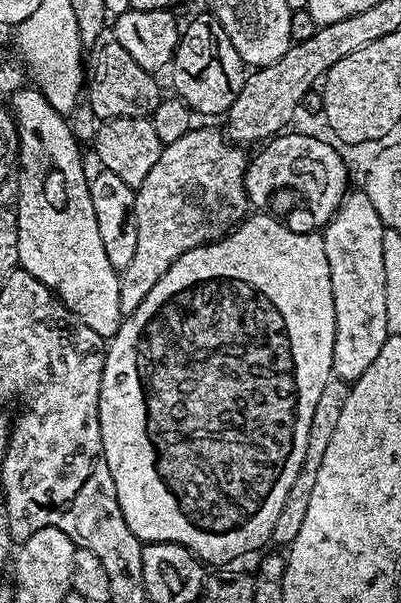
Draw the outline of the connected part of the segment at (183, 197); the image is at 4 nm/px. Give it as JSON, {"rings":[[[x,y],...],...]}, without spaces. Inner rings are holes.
{"rings":[[[199,126],[164,146],[157,165],[149,169],[149,177],[141,181],[135,192],[137,249],[133,252],[133,261],[129,261],[119,277],[121,313],[125,317],[145,301],[149,289],[165,277],[177,257],[224,239],[248,218],[243,174],[249,159],[246,154],[243,156],[243,151],[242,146],[227,140],[222,130]]]}

